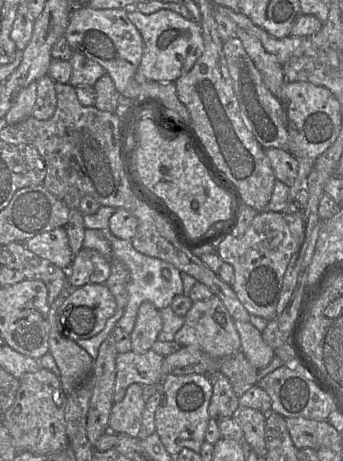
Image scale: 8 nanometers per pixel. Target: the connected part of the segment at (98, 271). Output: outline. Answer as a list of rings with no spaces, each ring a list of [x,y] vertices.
[[[83,248],[66,271],[68,285],[79,288],[86,284],[105,284],[111,274],[111,266],[98,251]]]

